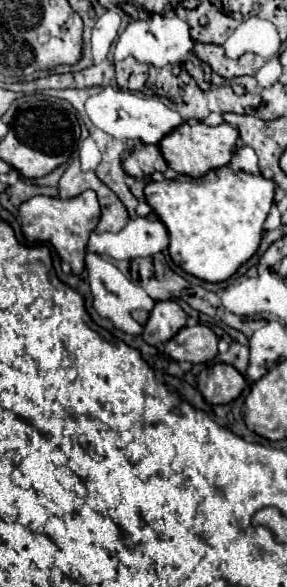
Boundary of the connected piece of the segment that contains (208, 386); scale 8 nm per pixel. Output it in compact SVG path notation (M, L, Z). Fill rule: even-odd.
M219 362L199 372L197 388L209 404L229 404L245 388L245 378L231 364Z

